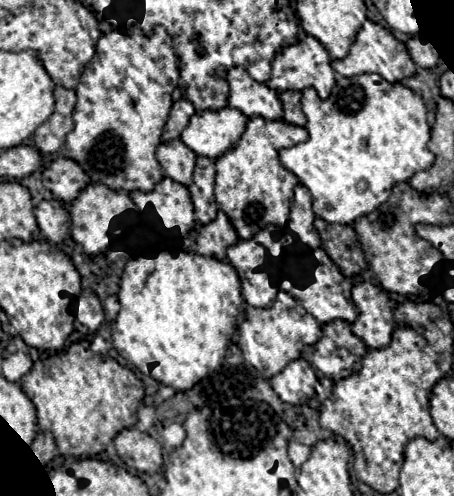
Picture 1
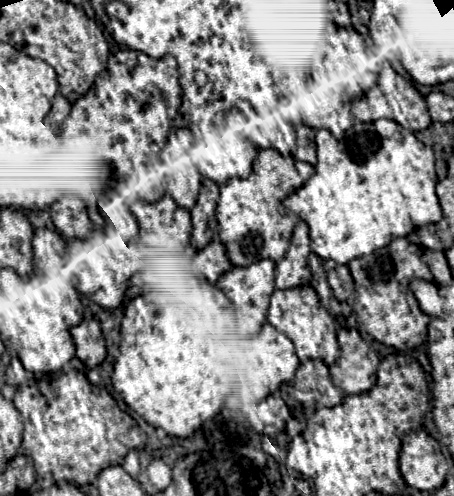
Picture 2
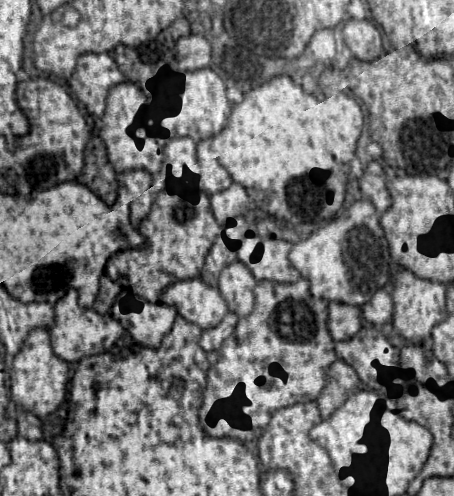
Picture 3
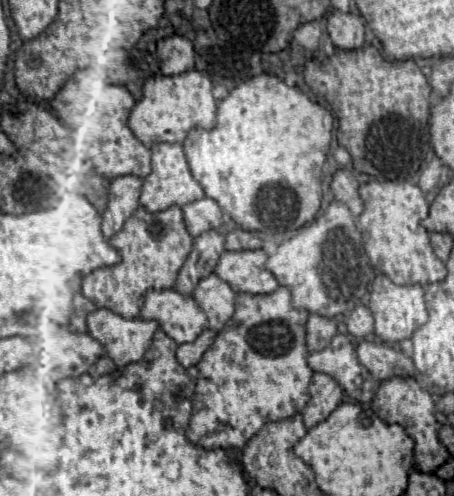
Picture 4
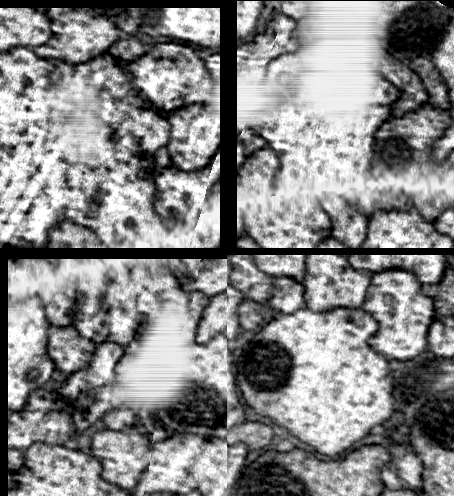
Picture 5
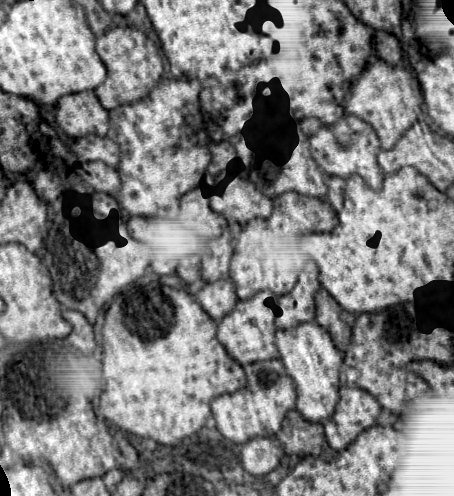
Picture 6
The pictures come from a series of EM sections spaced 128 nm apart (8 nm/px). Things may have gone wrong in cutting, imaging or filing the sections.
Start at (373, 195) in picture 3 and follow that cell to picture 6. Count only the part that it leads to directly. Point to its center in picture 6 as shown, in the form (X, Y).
(81, 337)

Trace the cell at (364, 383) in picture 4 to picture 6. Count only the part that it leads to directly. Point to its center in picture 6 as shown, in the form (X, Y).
(91, 147)

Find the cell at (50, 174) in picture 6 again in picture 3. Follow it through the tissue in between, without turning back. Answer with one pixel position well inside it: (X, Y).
(378, 311)

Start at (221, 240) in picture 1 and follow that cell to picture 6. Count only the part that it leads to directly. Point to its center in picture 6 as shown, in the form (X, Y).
(217, 298)

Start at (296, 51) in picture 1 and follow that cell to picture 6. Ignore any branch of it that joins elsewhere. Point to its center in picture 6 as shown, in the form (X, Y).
(349, 147)

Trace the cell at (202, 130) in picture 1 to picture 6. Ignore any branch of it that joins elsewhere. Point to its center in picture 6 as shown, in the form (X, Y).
(233, 197)

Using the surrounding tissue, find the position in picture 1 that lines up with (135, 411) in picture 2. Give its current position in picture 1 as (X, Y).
(144, 380)

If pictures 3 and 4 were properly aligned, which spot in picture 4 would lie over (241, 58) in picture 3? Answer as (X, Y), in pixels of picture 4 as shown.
(225, 65)

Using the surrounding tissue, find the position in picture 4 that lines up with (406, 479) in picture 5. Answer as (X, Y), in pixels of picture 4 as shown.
(320, 24)

